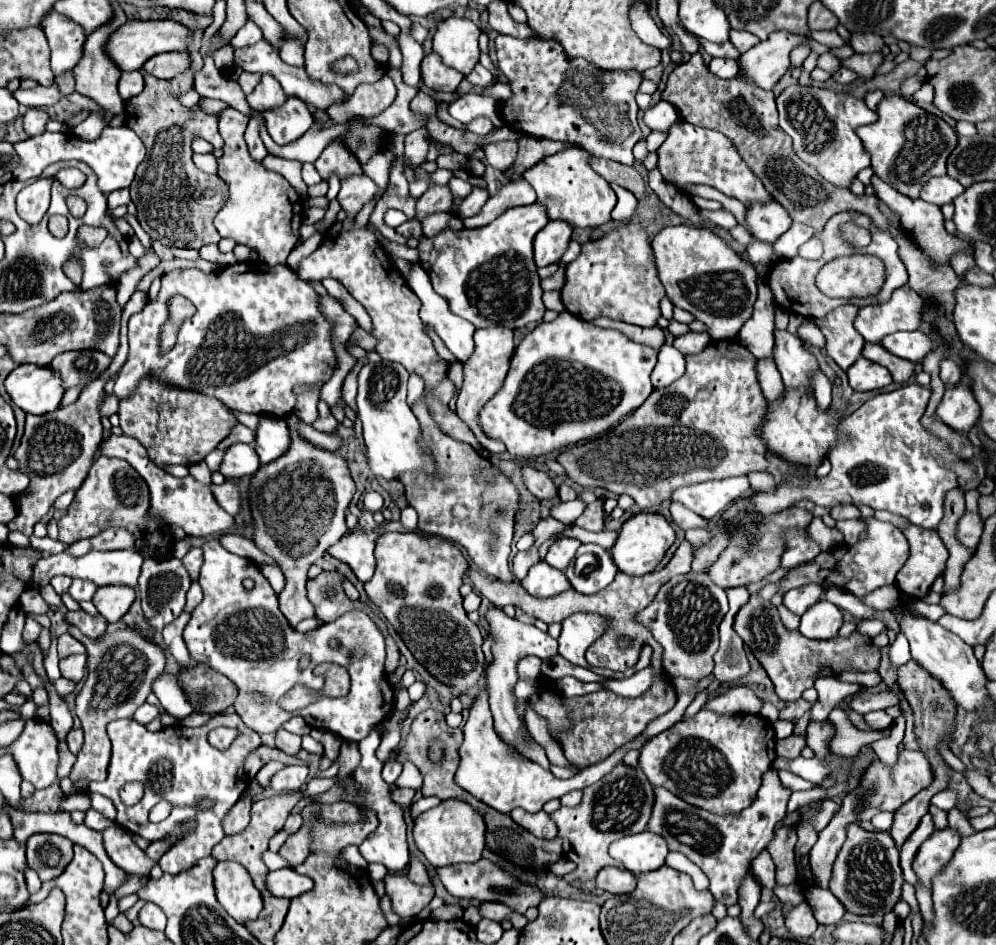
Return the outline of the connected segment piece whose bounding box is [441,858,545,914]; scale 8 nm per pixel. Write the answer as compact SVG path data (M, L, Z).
M485 858L479 862L473 862L473 864L453 864L453 866L441 868L441 882L453 898L477 900L477 902L499 902L519 914L525 914L527 908L539 906L539 902L545 898L545 894L539 888L523 884L513 874L509 874L505 868L501 868L495 862L489 862Z

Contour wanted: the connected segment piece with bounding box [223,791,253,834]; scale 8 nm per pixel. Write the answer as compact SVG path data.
M245 791L237 803L229 810L229 816L225 816L225 834L235 834L235 830L242 832L250 822L252 798Z

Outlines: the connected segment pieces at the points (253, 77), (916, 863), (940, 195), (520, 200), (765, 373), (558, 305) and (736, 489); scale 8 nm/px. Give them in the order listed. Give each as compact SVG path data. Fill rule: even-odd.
M241 72L241 76L239 76L239 84L241 84L241 88L243 88L243 92L245 94L249 94L257 84L259 84L259 74L251 74L251 72Z
M951 828L935 830L929 840L923 842L913 860L913 870L923 888L931 890L931 880L949 864L959 842L959 834Z
M939 176L939 178L931 178L923 190L921 190L921 200L925 202L931 202L935 206L943 206L943 204L949 204L953 198L957 198L959 194L963 194L963 186L949 178L949 176Z
M517 178L509 184L505 184L495 196L491 196L483 208L479 210L479 214L471 216L471 218L465 218L463 220L463 226L465 228L479 228L479 226L485 226L489 224L491 220L495 220L499 214L503 214L505 210L509 208L515 208L515 206L525 206L525 204L533 204L537 200L533 188L529 186L529 182L525 182L523 178Z
M759 360L759 380L769 404L783 400L785 386L781 382L781 374L777 372L775 364L769 364L769 360Z
M545 292L543 294L543 302L545 302L547 310L555 310L555 312L563 312L565 310L559 292Z
M737 476L737 478L719 480L719 482L703 482L703 484L677 488L671 500L679 500L695 514L711 520L719 512L727 510L731 502L735 502L737 498L743 498L747 492L749 492L747 476Z

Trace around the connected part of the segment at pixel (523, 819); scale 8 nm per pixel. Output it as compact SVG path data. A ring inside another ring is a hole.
M515 808L511 814L509 814L521 828L529 830L533 836L537 838L555 838L557 836L557 826L555 822L549 818L547 812L537 812L537 814L529 814L521 808Z

